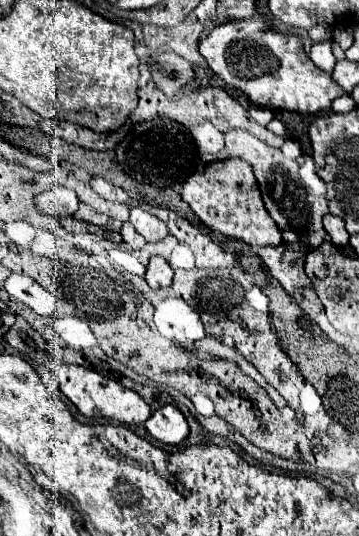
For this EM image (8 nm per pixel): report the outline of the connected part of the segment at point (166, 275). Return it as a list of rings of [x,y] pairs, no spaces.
[[[153,256],[147,264],[147,272],[145,272],[145,280],[151,288],[163,288],[163,286],[171,286],[173,282],[173,268],[169,266],[169,262],[163,256]]]

